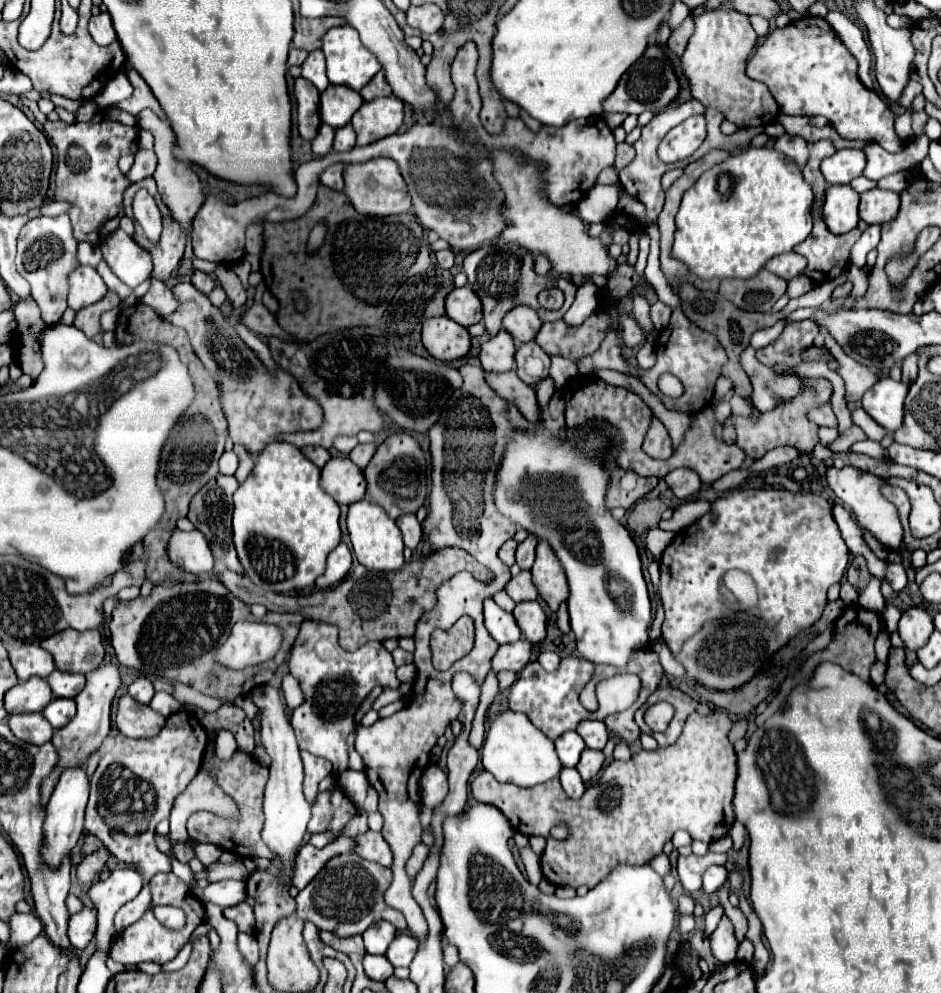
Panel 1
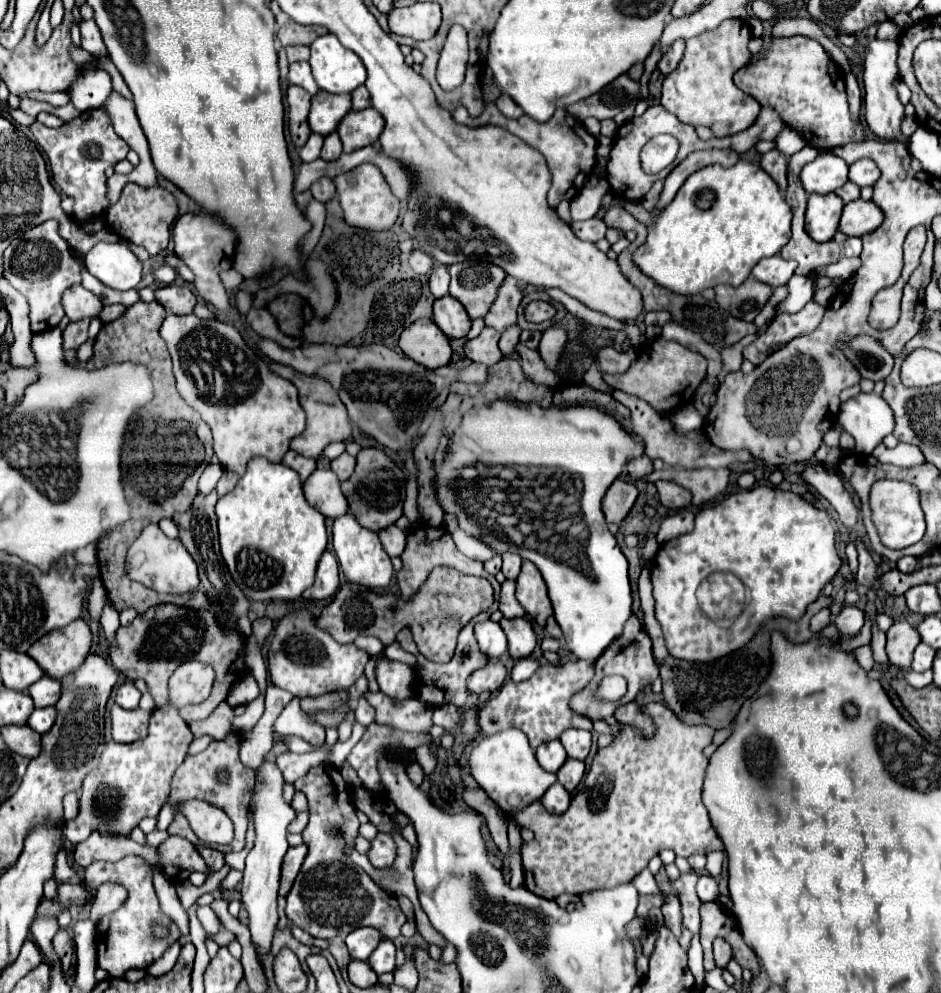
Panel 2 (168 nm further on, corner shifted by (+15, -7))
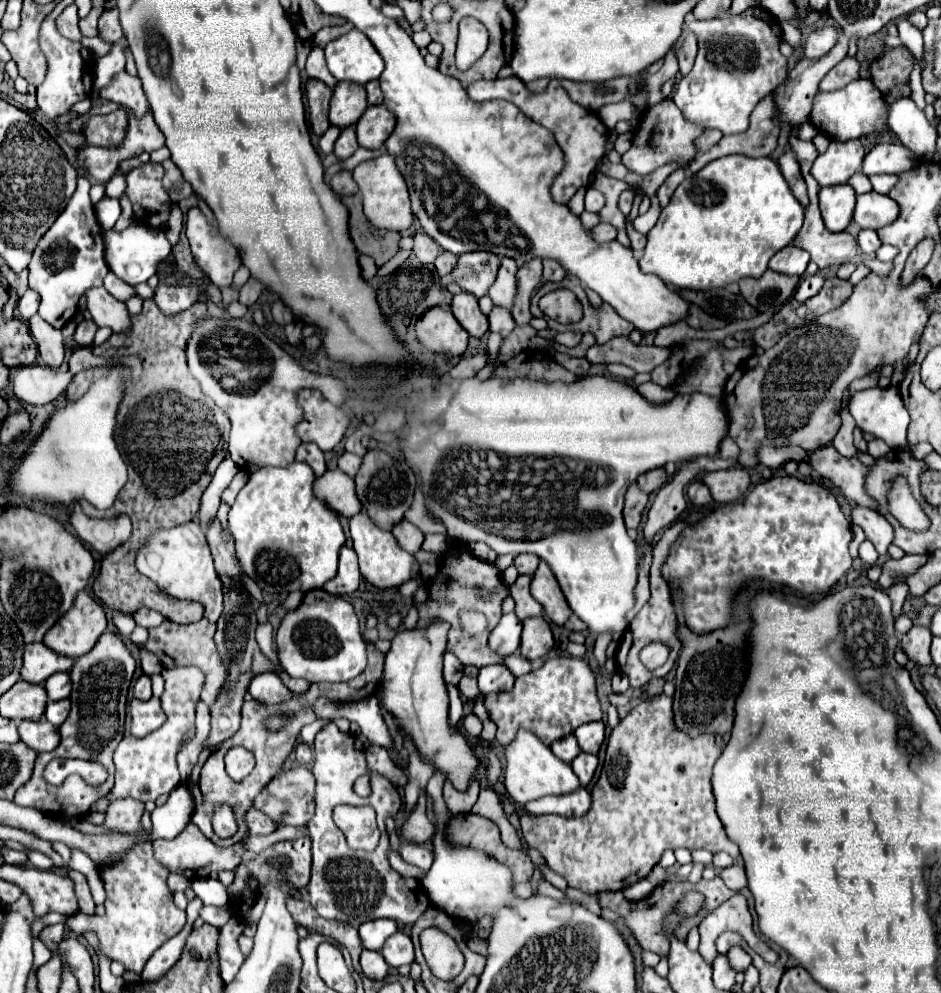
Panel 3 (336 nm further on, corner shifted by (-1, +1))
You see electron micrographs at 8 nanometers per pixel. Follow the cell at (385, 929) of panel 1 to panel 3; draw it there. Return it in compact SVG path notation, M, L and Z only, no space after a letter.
M380 918L380 920L368 920L360 924L360 938L364 948L368 950L382 950L384 942L398 930L396 922L390 918Z

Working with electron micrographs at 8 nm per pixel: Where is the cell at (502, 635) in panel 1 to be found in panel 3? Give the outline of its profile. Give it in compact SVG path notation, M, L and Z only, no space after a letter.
M504 614L498 622L498 626L490 632L488 646L500 656L510 656L518 650L520 646L520 632L522 632L522 622L516 618L516 614Z

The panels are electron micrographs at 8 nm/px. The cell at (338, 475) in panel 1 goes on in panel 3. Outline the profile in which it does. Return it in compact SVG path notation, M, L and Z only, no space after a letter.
M326 470L324 476L320 476L314 482L314 496L322 500L330 510L334 510L340 516L354 516L360 512L360 500L356 498L354 480L350 476L344 476L340 470Z

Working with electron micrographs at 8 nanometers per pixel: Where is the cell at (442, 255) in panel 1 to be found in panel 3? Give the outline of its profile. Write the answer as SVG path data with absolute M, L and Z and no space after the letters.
M422 232L414 234L412 238L414 238L414 248L412 248L414 256L416 256L420 262L424 262L424 264L434 262L436 254L440 252L440 246L438 246L430 236L426 236L426 234L422 234Z

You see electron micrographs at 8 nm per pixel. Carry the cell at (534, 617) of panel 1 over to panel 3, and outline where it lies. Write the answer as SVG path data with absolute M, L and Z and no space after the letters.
M528 618L524 620L522 630L522 644L520 644L520 656L526 660L538 660L546 656L554 646L552 630L544 618Z

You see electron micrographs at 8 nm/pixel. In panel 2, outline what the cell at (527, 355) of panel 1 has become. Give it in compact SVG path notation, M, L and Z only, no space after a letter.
M512 326L508 330L502 332L502 338L500 338L500 352L502 356L510 356L512 352L516 352L516 344L518 344L518 336L520 336L520 328L518 326Z

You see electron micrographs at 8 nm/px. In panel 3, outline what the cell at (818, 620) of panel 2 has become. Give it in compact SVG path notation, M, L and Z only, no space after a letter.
M864 540L864 542L860 544L858 554L860 554L860 558L862 558L868 566L872 566L872 564L878 560L878 552L874 550L874 546L872 546L872 542L870 542L870 540Z

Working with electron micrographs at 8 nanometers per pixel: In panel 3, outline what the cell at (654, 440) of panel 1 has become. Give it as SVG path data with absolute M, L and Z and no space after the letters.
M660 468L660 470L646 472L644 476L640 476L640 478L636 480L636 484L640 486L642 492L652 494L652 492L656 492L656 490L666 482L666 480L668 480L668 478L666 478L666 472L664 472L664 468Z

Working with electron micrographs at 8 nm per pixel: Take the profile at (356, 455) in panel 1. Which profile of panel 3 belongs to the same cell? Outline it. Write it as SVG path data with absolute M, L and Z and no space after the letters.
M344 452L344 454L338 458L338 468L340 468L342 472L346 472L350 478L354 478L356 472L358 472L358 468L360 468L360 462L362 462L362 460L360 460L356 454Z

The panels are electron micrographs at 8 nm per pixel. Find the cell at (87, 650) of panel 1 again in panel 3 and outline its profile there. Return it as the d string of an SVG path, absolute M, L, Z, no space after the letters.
M80 590L72 608L46 632L44 644L62 656L78 658L92 650L104 630L106 614L102 606Z

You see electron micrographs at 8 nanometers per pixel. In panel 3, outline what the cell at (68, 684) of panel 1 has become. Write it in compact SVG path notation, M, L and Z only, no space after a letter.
M58 672L58 674L52 674L46 682L46 692L48 692L48 698L50 700L64 700L70 696L72 692L72 682L70 682L70 676L68 672Z

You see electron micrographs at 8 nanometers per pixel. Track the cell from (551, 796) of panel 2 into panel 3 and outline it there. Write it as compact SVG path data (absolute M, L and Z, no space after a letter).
M580 788L566 796L546 796L526 804L530 814L560 814L560 816L586 816L590 810L590 794Z

